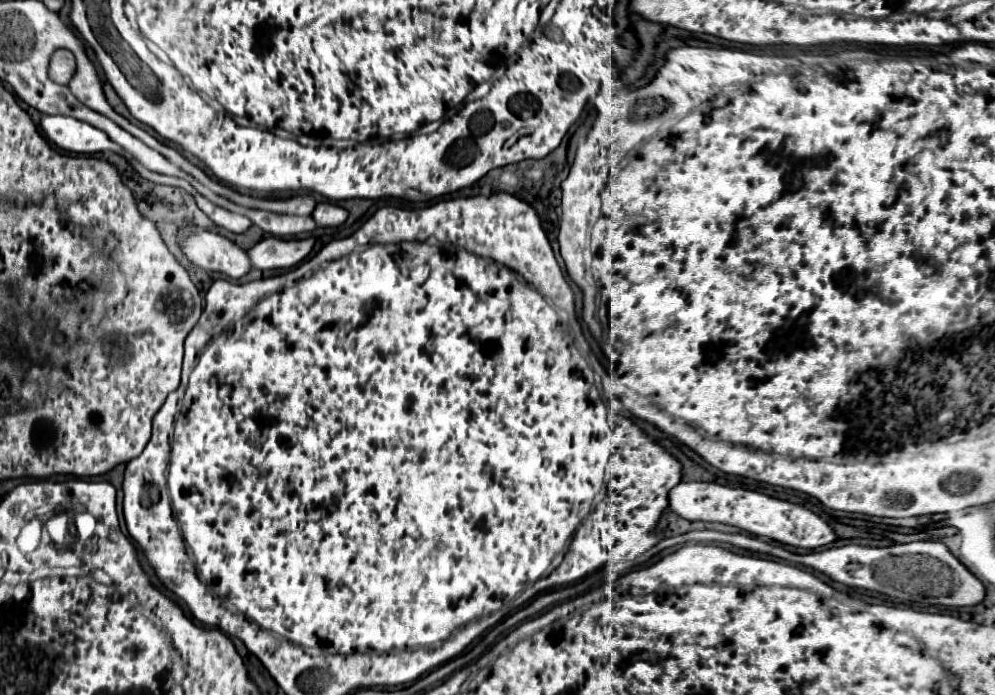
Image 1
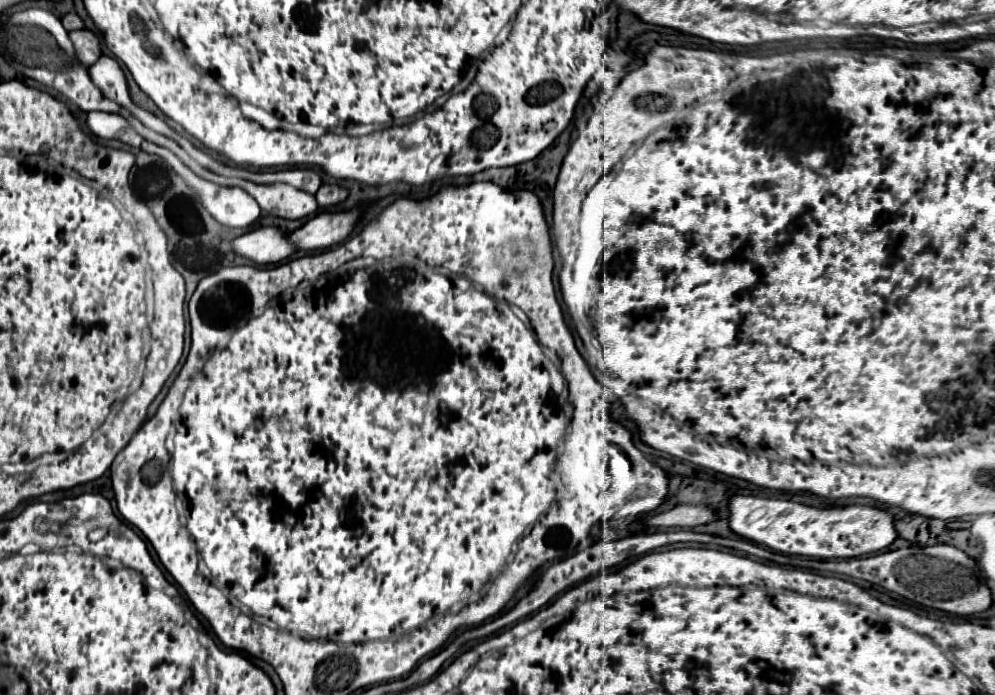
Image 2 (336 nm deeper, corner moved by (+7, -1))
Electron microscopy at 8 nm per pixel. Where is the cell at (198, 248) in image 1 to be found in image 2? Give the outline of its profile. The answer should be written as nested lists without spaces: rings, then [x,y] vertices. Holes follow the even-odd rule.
[[[258,227],[234,239],[232,249],[258,265],[280,263],[296,253],[296,249],[290,249],[290,241],[286,241],[286,237],[288,233],[278,227]]]

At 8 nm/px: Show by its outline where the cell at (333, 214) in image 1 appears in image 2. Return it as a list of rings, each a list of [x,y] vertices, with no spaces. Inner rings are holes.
[[[322,185],[316,193],[316,201],[320,207],[332,207],[348,197],[348,189],[340,185]]]

